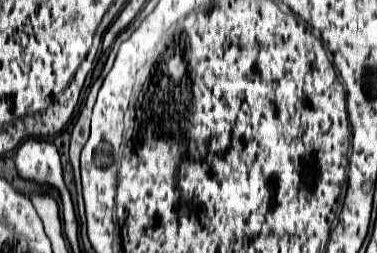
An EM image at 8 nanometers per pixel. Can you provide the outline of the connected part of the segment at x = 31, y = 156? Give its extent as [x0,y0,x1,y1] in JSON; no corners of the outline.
[17,139,77,225]

